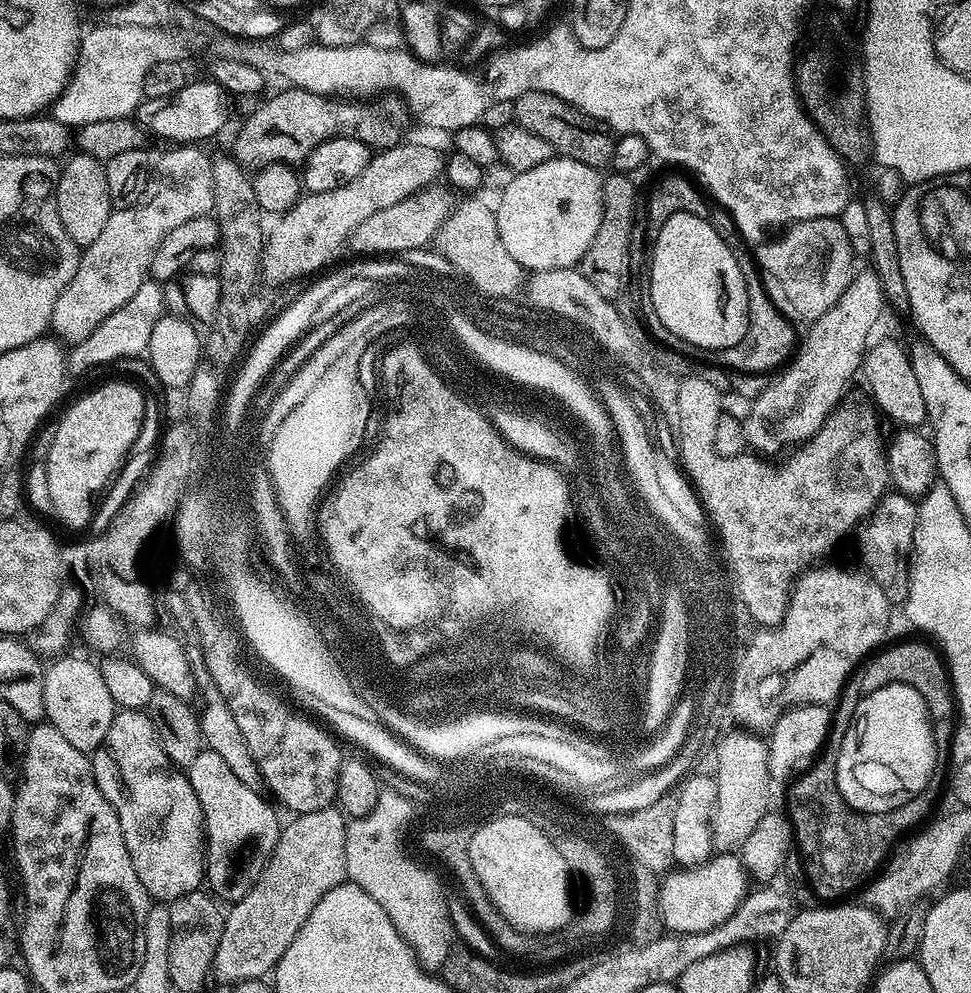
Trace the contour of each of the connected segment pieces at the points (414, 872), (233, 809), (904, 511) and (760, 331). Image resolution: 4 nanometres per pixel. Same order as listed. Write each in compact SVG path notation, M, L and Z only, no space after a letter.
M381 791L378 802L370 814L359 824L360 828L351 827L346 838L347 879L357 884L394 922L398 934L412 948L413 954L423 968L443 969L451 958L458 937L451 922L450 900L444 893L444 884L432 872L427 872L411 855L400 849L400 828L408 820L408 805L413 801L400 792L389 796L388 791Z
M200 752L198 758L190 762L186 775L190 786L194 786L194 794L198 794L198 806L202 806L204 815L207 887L211 895L221 901L241 900L268 865L274 846L280 840L282 820L276 817L277 809L267 799L264 801L257 789L245 786L218 754Z
M885 493L872 508L867 518L859 523L856 530L858 554L869 576L882 586L892 602L903 602L908 598L908 555L913 544L914 527L917 526L915 499L904 493Z
M732 236L732 240L736 240L734 258L738 262L738 270L742 270L742 278L748 284L748 329L742 338L744 344L740 344L740 349L736 352L723 352L723 356L726 360L742 363L745 368L754 368L757 373L775 373L793 359L798 347L798 336L796 340L796 332L792 329L795 328L793 321L785 318L782 310L778 310L778 306L774 306L774 302L766 294L760 270L756 267L753 249L743 236Z

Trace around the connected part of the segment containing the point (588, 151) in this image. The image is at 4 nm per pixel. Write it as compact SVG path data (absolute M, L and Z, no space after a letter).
M527 92L519 96L514 103L515 123L530 130L530 134L538 134L538 138L546 138L553 153L597 170L607 169L611 165L616 140L601 121L591 120L585 112L579 112L574 106L549 92Z

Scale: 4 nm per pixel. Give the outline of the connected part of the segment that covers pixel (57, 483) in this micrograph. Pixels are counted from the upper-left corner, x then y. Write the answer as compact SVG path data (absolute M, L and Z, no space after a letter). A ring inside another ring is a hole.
M116 378L113 384L104 384L101 388L86 393L81 400L76 400L69 406L68 413L61 418L60 425L52 436L52 445L49 446L46 456L55 519L60 519L68 528L87 529L91 525L98 501L128 459L143 420L142 394L123 378Z

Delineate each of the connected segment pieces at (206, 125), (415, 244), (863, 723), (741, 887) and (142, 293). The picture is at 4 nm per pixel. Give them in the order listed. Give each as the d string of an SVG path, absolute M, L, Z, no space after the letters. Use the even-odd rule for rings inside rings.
M193 79L170 100L145 99L144 105L135 109L134 119L149 137L157 136L160 140L169 140L167 143L172 146L196 146L204 142L200 140L211 141L230 115L224 99L226 93L215 80Z
M440 187L423 188L420 192L402 198L402 202L394 202L394 206L386 206L386 210L378 210L378 214L362 222L362 226L358 226L354 233L356 248L360 251L357 253L364 258L376 258L381 254L408 254L404 252L412 252L415 248L424 247L431 236L433 239L434 232L433 230L431 232L431 226L434 230L439 230L454 209L451 196L453 193L447 187L444 187L445 189ZM430 212L434 212L431 218L429 218Z
M883 684L878 690L874 690L870 695L861 698L856 707L856 717L852 719L851 724L845 727L844 737L840 743L840 752L836 756L836 781L838 782L838 790L850 807L856 808L859 812L885 812L886 810L900 808L906 801L914 798L930 783L933 779L932 771L936 767L938 767L936 738L932 734L932 722L928 718L928 707L922 698L922 694L918 694L918 690L914 690L905 684Z
M716 854L704 864L677 867L660 882L660 921L672 934L705 932L726 922L738 910L749 888L744 863L736 854Z
M145 281L138 288L134 298L126 302L114 314L110 314L87 339L71 347L69 369L76 375L108 362L115 363L122 359L143 355L148 349L151 331L154 330L154 326L157 325L165 310L163 287L157 281Z

